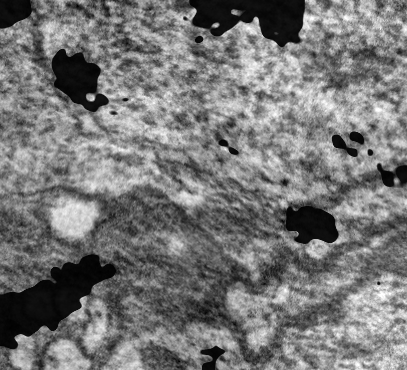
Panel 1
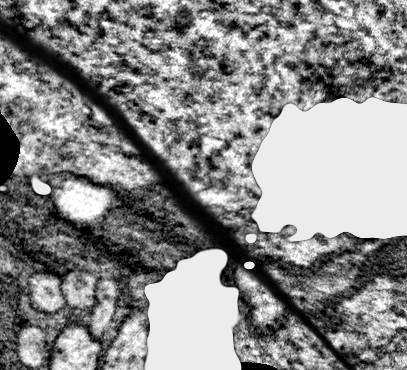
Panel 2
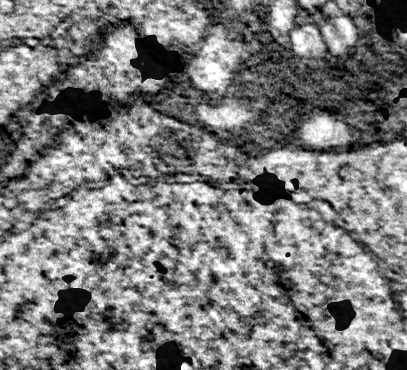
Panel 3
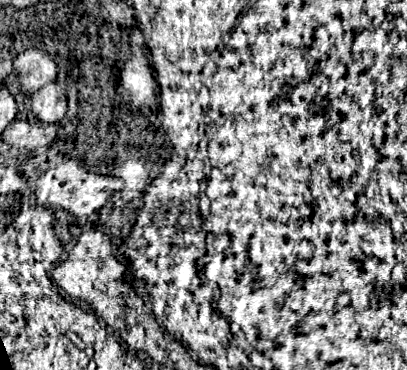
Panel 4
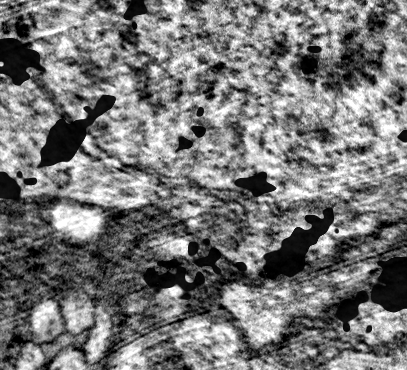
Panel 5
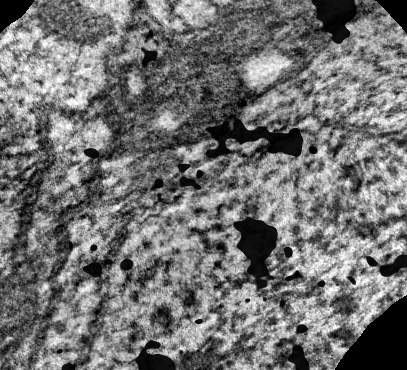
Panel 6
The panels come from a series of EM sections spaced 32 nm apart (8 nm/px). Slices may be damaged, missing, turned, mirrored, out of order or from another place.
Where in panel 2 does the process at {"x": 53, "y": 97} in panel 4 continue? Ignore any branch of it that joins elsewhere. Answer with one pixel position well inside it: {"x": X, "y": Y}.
{"x": 79, "y": 287}

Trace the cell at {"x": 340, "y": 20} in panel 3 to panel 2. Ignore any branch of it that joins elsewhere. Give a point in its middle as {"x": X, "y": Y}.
{"x": 44, "y": 289}

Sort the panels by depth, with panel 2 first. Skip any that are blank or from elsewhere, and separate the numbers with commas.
2, 1, 6, 5, 3, 4

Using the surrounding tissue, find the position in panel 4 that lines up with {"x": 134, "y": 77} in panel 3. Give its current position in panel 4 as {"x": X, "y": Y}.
{"x": 100, "y": 258}

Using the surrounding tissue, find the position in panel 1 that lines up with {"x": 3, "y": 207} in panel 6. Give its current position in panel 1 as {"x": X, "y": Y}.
{"x": 346, "y": 321}

